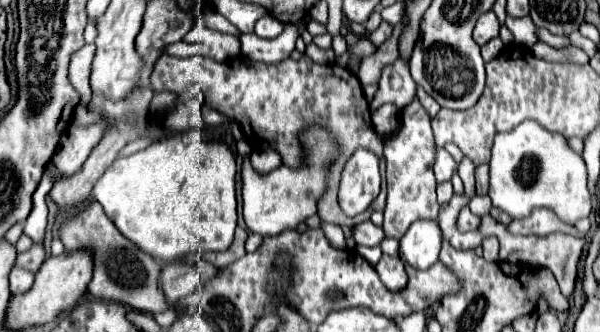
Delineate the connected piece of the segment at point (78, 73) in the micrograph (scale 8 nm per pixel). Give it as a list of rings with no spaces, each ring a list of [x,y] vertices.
[[[87,44],[81,50],[77,50],[71,58],[69,66],[69,80],[75,86],[75,90],[81,94],[81,104],[89,104],[91,100],[91,88],[87,78],[91,76],[91,62],[95,58],[95,46]]]

